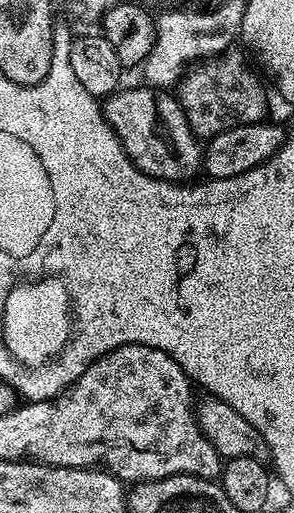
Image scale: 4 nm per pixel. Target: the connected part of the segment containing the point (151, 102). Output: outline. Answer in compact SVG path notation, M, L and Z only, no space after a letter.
M123 87L112 93L102 102L103 117L109 123L111 130L117 135L117 139L121 139L121 147L129 155L131 162L142 173L147 173L151 177L160 177L162 181L190 182L194 178L191 176L203 169L205 149L200 138L196 137L195 132L189 127L189 123L185 119L185 111L170 92L160 91L154 87L142 88L126 89L126 87Z

